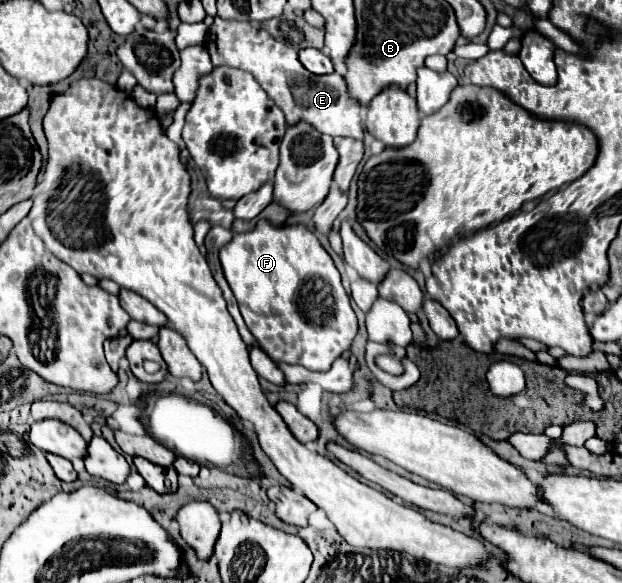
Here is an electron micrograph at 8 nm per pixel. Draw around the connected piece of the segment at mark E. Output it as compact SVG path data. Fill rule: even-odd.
M215 16L215 22L209 28L207 50L213 66L231 66L251 72L267 96L283 110L289 126L307 122L315 126L315 130L333 138L351 136L355 140L363 140L361 106L347 94L343 76L337 72L327 76L315 76L307 72L297 60L297 50L287 44L279 44L269 32L255 28L249 22L229 22Z

